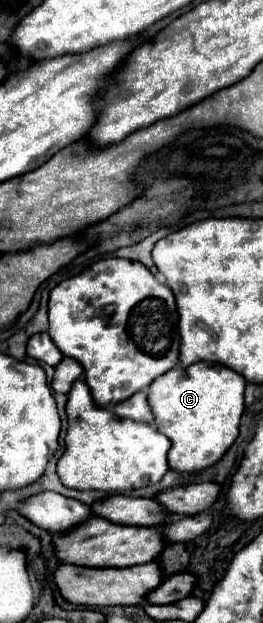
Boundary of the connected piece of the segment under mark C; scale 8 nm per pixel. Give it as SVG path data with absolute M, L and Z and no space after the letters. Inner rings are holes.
M196 362L188 368L172 368L148 386L148 404L154 414L154 424L172 442L172 448L168 452L170 468L180 472L196 472L212 466L224 456L224 452L238 438L238 424L244 410L244 386L246 380L240 374L212 362Z

